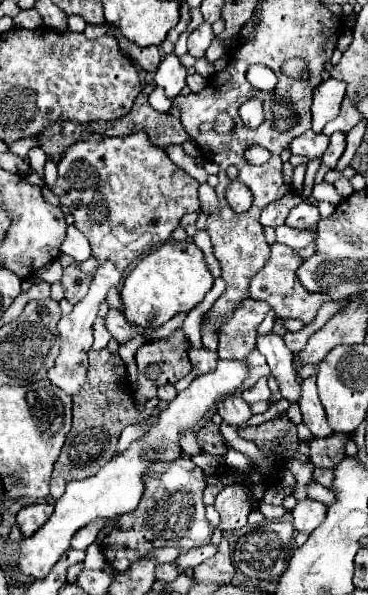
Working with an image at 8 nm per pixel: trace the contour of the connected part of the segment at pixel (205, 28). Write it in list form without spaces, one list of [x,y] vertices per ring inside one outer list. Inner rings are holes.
[[[202,21],[196,31],[190,33],[188,37],[188,53],[194,55],[194,57],[202,57],[210,45],[210,41],[214,39],[214,33],[212,33],[212,25],[208,21]]]

